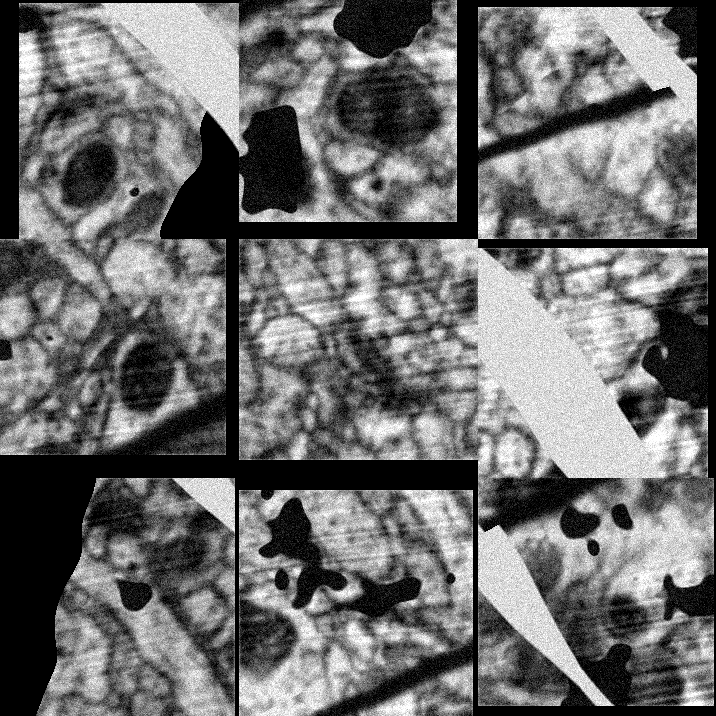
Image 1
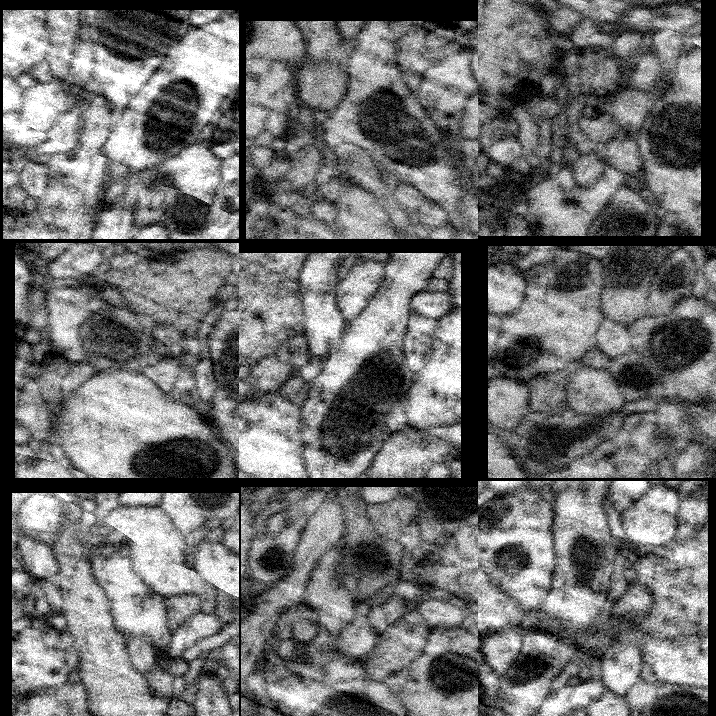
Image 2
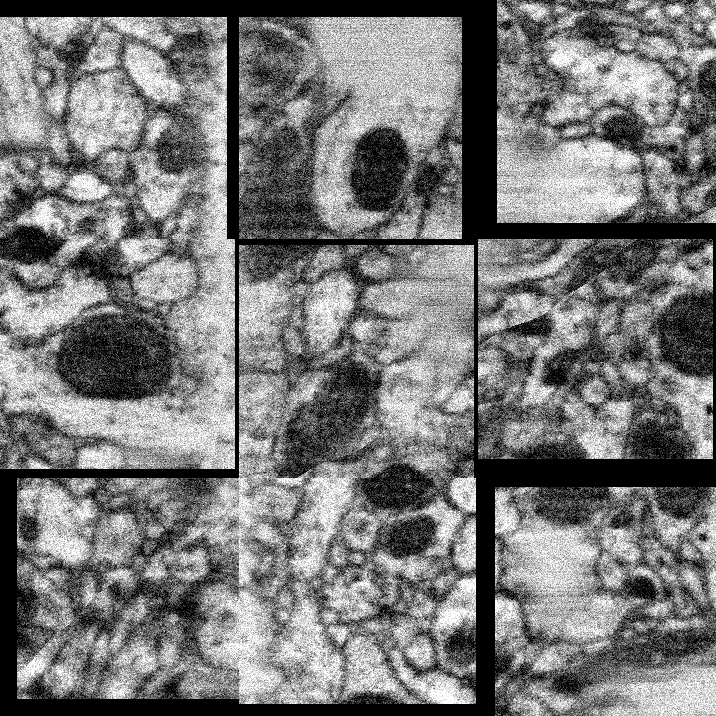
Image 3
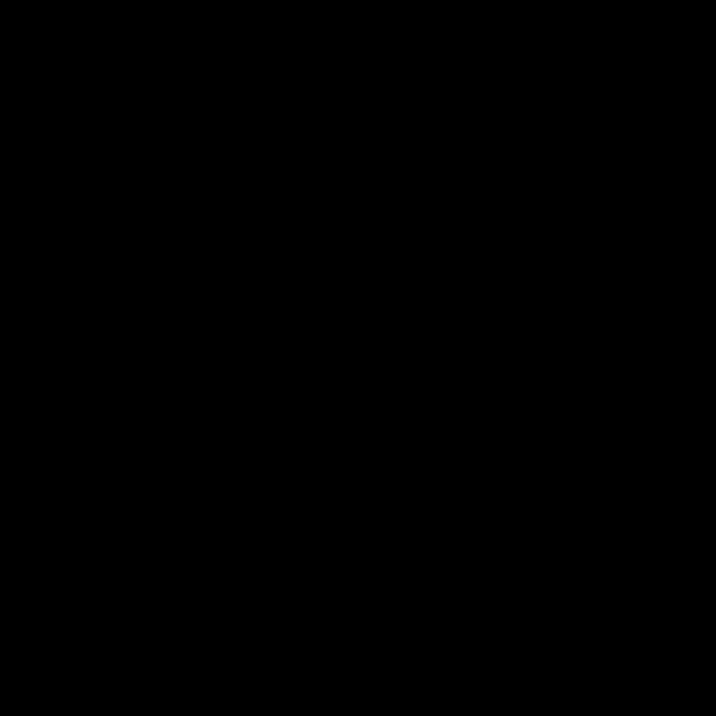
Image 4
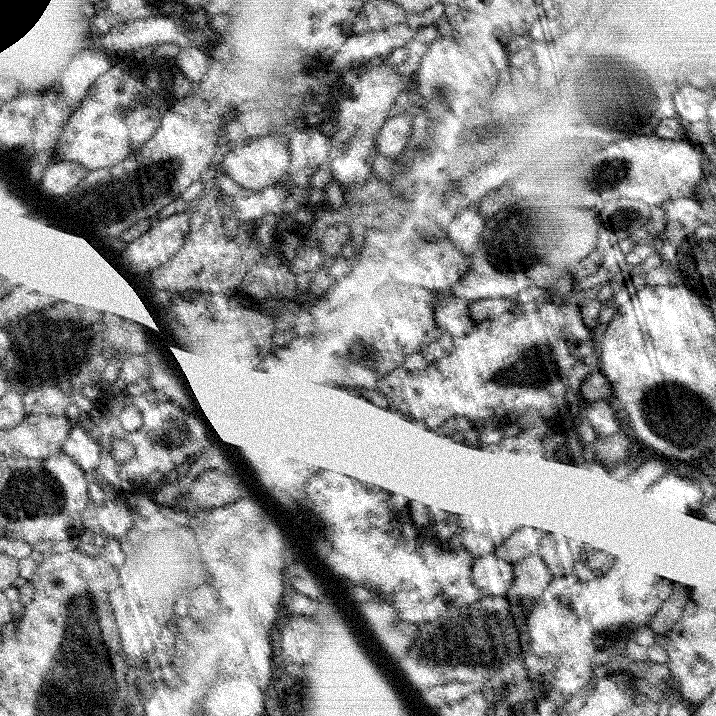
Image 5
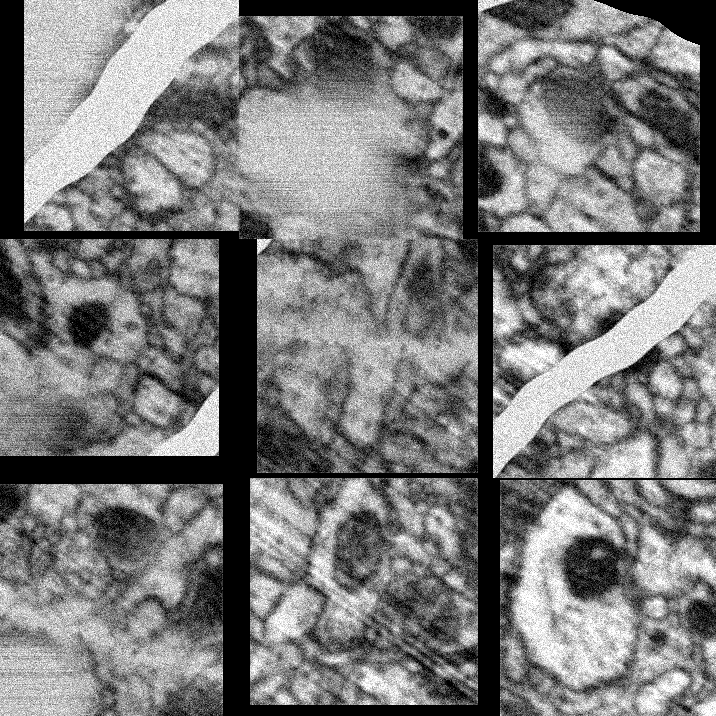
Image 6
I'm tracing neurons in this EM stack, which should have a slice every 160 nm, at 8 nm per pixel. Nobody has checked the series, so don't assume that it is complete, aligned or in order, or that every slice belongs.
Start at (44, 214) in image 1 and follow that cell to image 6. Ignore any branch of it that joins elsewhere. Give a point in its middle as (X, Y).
(278, 536)

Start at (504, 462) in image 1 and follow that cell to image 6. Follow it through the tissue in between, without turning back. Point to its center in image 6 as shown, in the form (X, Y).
(51, 496)

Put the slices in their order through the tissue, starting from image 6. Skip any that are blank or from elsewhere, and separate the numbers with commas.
6, 3, 2, 5, 1

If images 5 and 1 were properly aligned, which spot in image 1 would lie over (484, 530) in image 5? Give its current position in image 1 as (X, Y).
(11, 367)

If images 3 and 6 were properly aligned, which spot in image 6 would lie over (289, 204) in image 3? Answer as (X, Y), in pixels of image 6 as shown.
(510, 514)

